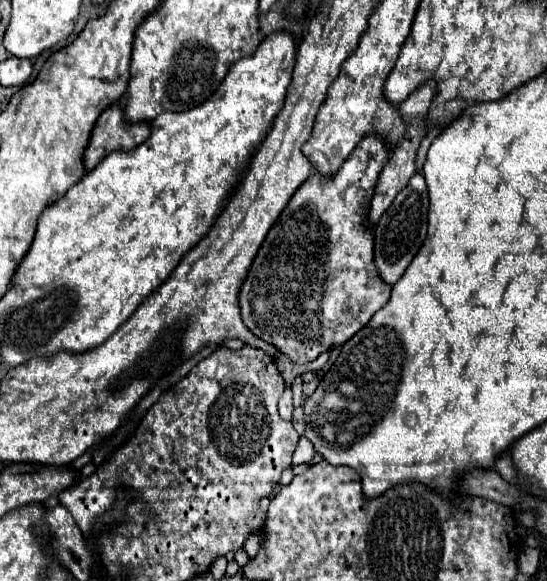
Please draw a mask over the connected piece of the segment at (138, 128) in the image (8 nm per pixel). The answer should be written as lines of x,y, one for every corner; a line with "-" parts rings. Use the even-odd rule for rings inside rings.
113,104
95,122
95,128
91,132
85,150
85,160
83,160
85,172
95,168
113,150
133,150
147,136
149,136
149,126
145,122
129,126
123,118
123,110
119,108
119,104

